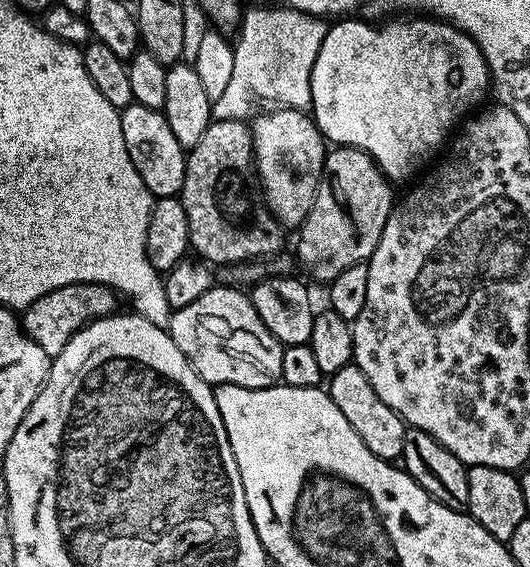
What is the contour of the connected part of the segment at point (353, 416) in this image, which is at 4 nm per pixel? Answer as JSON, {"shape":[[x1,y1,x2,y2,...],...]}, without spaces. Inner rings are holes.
{"shape":[[352,361,349,365,337,369,337,373,330,375,325,390,330,395,333,405,337,405,337,409,341,409,345,421,349,421,349,425,353,425,357,437,361,437,361,441,365,441,369,453,388,461,398,460,402,456,408,426,400,415,393,413,393,409,389,409,389,405,385,405,385,401,381,401,381,397,377,397,373,385,369,385,369,377,365,377,365,373,361,373,361,369,356,363]]}

